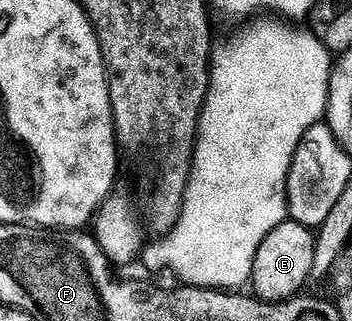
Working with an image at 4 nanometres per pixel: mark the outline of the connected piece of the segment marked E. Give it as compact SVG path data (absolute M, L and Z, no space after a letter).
M286 219L281 226L277 226L261 242L257 250L257 258L253 258L253 270L251 271L250 287L258 299L266 300L269 304L281 304L285 300L294 300L296 296L304 291L303 288L311 280L311 271L313 270L313 258L316 242L316 233L312 229L301 226L296 220Z

